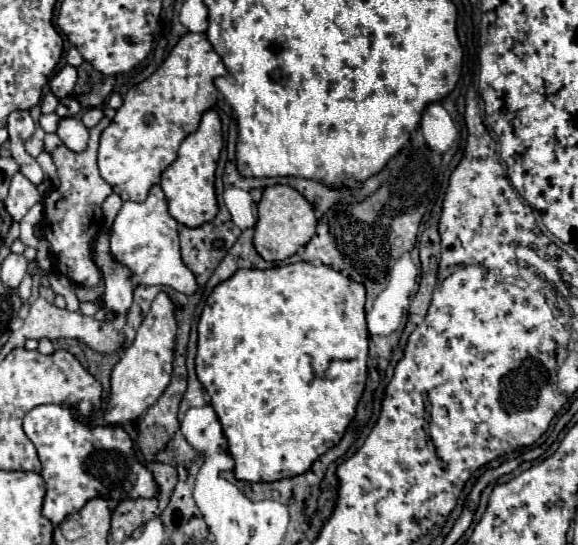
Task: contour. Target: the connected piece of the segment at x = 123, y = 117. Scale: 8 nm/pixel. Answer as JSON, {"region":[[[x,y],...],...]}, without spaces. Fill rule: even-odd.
{"region":[[[187,33],[179,39],[179,43],[171,49],[167,59],[151,77],[127,91],[127,95],[123,97],[123,105],[117,109],[111,125],[101,133],[99,145],[99,173],[111,185],[113,193],[117,193],[123,201],[145,201],[149,189],[159,183],[161,173],[177,159],[181,141],[199,127],[201,115],[217,103],[217,89],[213,85],[213,79],[225,73],[225,65],[213,51],[205,33]]]}

